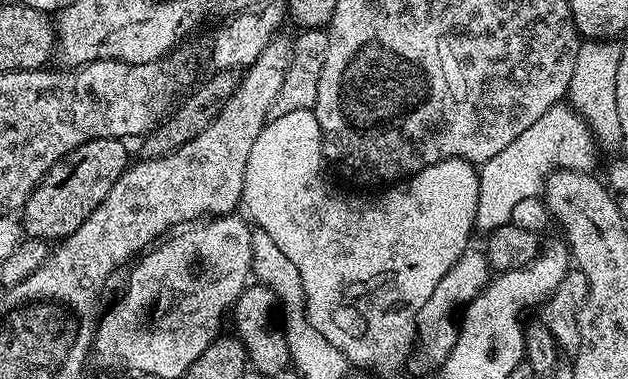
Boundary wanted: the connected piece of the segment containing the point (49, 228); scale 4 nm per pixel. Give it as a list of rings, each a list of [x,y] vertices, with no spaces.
[[[94,138],[52,165],[24,203],[24,232],[30,238],[48,241],[72,235],[105,199],[105,194],[109,193],[121,173],[127,170],[131,157],[126,147],[126,142],[121,139]]]

